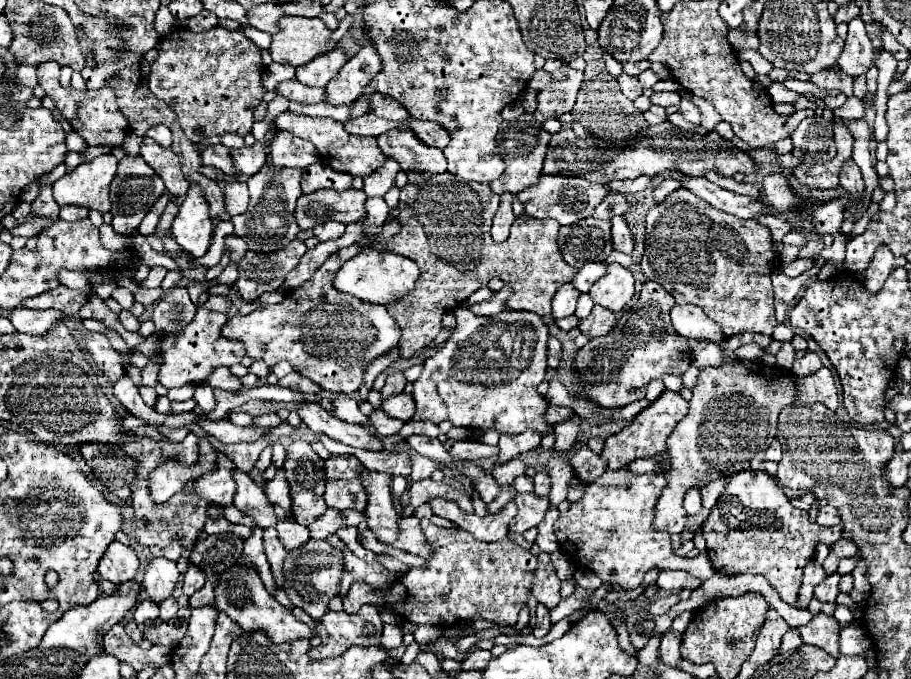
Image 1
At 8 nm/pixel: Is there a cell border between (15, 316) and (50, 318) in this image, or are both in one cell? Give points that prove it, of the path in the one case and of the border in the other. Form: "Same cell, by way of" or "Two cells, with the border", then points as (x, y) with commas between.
Same cell, by way of (32, 326)

